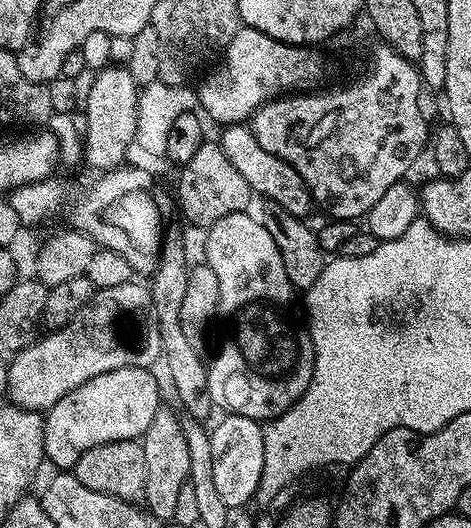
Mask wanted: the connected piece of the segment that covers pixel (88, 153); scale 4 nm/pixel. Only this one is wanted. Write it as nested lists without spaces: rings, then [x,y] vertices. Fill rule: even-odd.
[[[109,64],[95,71],[96,79],[91,85],[86,103],[88,115],[82,120],[83,161],[97,166],[97,171],[111,170],[123,163],[133,145],[135,125],[138,119],[140,90],[134,76],[123,65]]]

